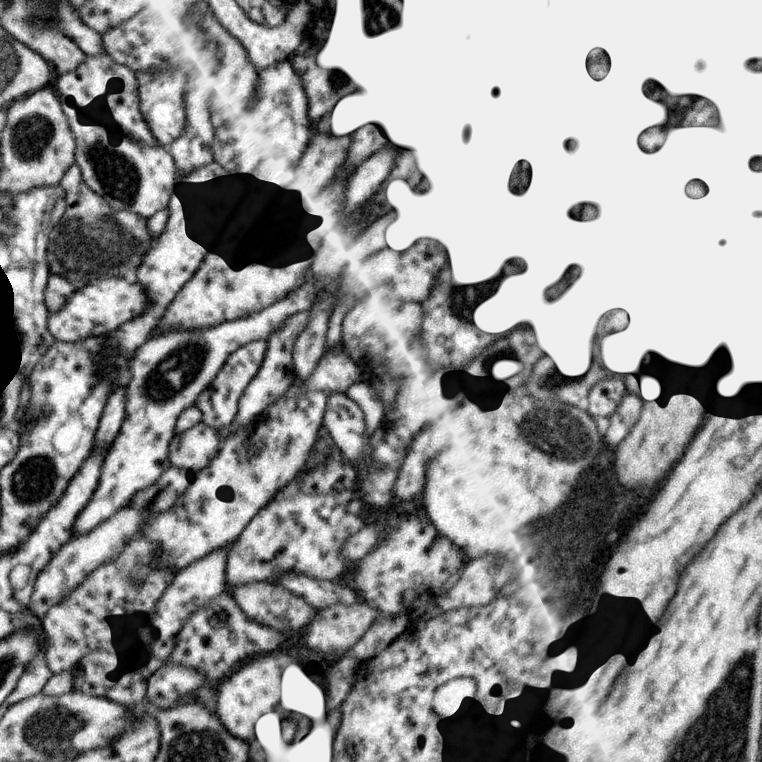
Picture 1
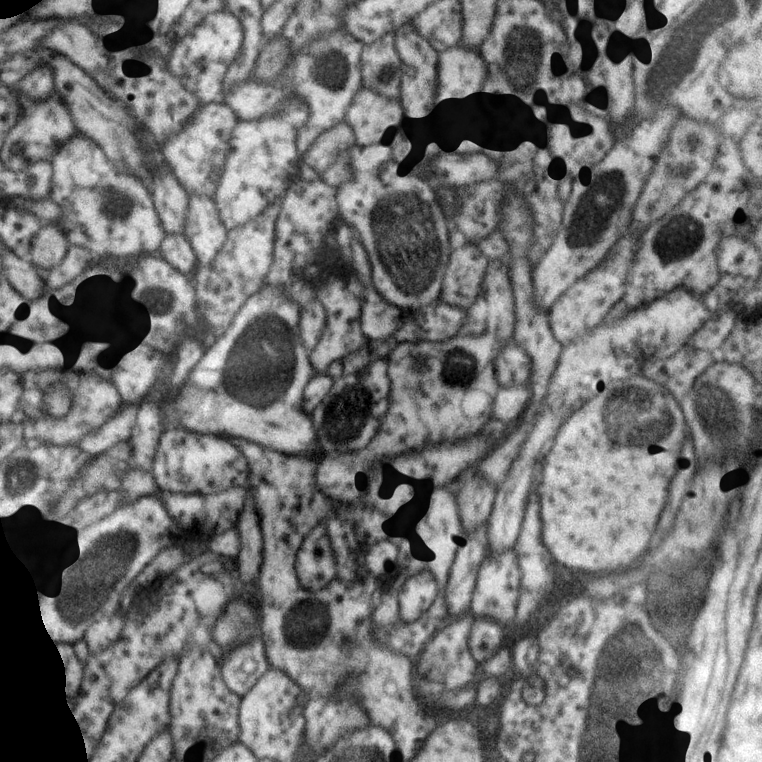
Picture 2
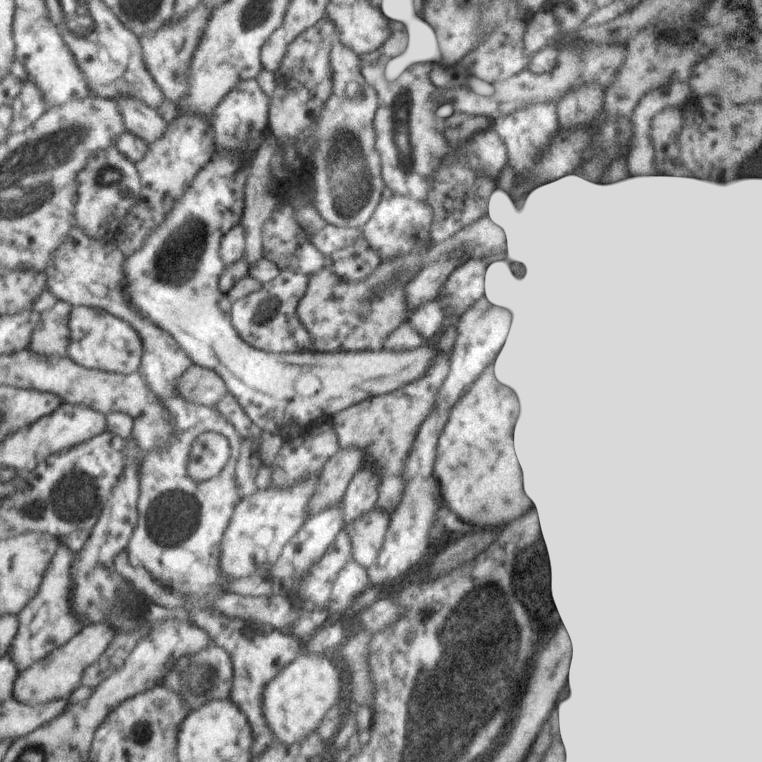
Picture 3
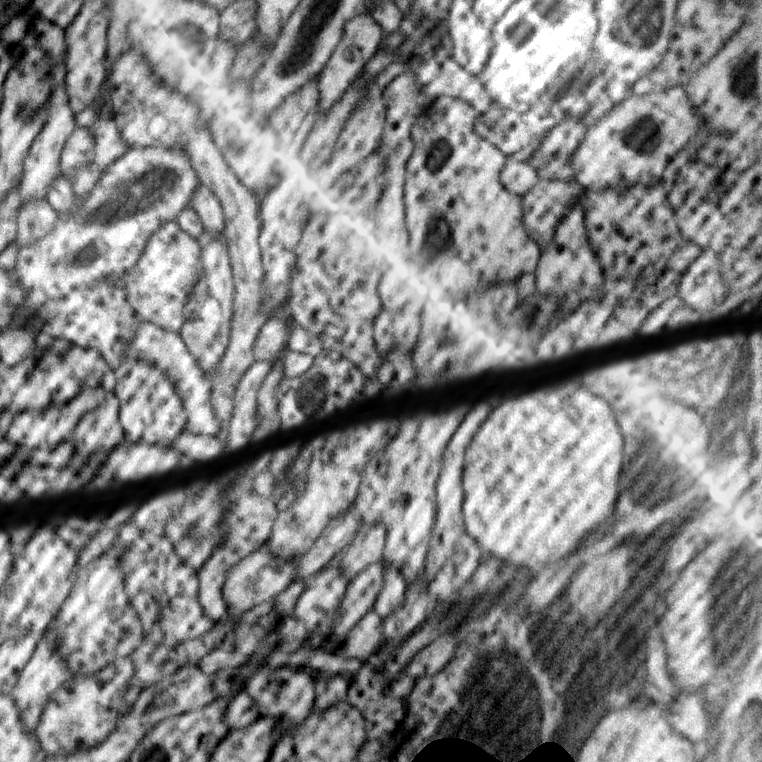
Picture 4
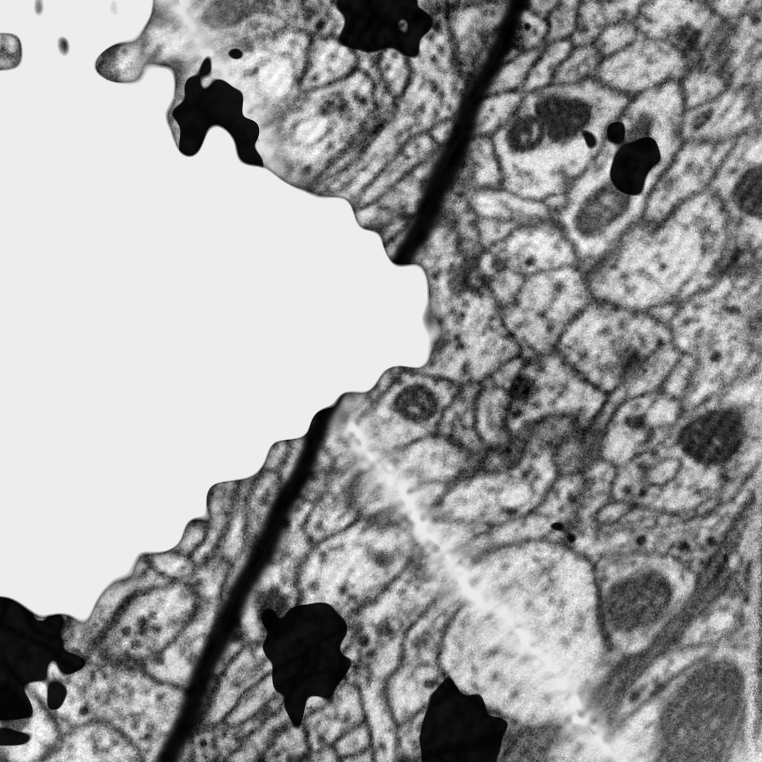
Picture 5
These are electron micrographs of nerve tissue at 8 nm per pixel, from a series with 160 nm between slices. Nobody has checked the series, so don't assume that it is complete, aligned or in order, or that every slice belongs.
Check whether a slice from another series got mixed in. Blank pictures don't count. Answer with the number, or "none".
none

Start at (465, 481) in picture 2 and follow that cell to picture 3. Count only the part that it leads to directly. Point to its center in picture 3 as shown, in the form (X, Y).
(331, 484)

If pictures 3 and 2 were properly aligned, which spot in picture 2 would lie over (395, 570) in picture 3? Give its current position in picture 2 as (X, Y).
(530, 637)

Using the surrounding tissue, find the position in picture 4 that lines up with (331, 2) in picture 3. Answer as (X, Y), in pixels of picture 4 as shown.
(373, 48)

